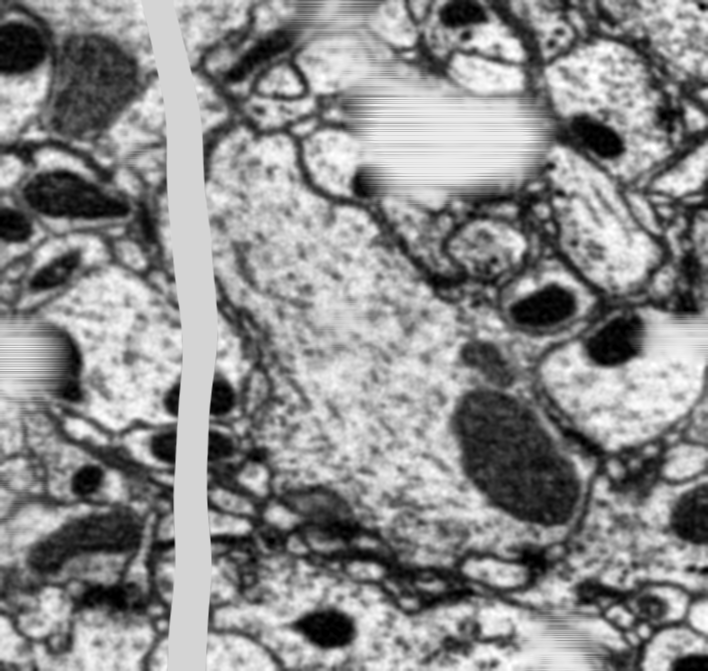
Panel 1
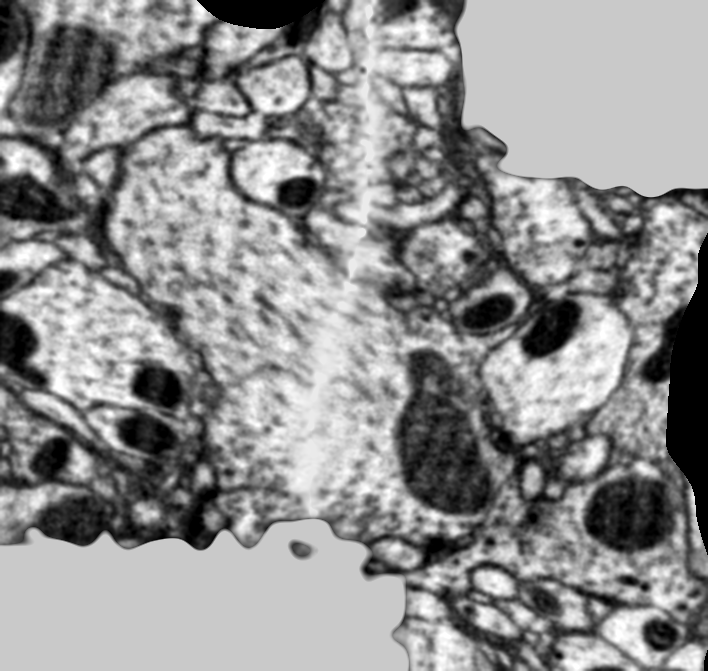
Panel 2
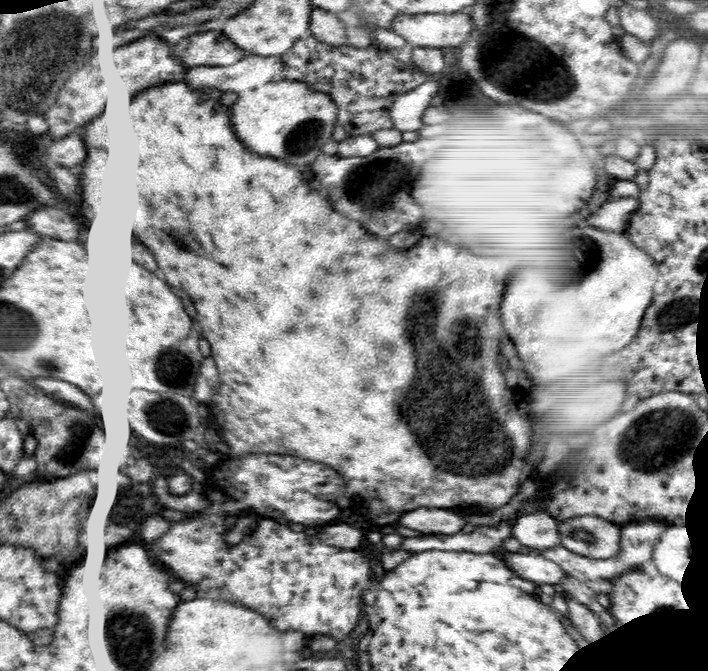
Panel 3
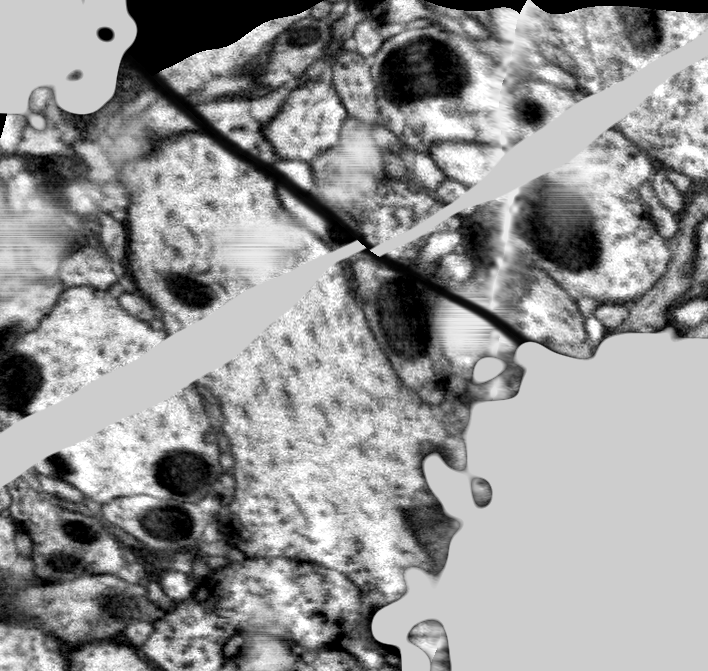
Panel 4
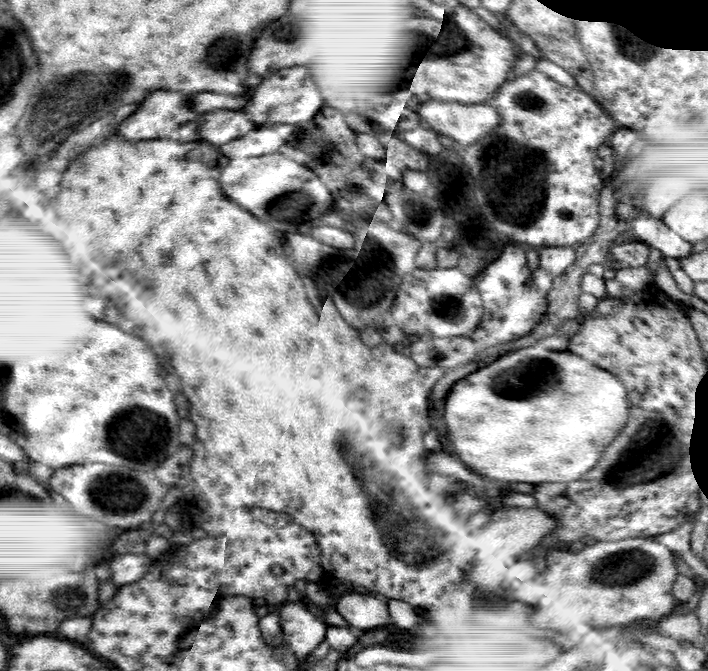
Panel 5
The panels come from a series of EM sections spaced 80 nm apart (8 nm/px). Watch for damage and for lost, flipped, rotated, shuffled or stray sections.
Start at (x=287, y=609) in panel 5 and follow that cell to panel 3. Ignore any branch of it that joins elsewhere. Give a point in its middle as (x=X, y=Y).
(x=346, y=536)

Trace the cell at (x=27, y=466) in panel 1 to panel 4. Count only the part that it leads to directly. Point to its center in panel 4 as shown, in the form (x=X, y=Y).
(x=2, y=532)

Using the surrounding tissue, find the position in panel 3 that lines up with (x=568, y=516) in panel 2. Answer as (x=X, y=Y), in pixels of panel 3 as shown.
(x=595, y=456)

